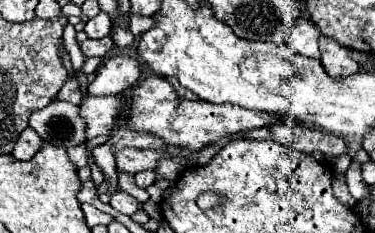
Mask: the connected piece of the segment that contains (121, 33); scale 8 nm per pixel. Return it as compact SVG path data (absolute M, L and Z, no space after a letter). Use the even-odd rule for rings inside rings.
M119 27L119 29L115 31L115 35L113 35L113 43L115 43L117 47L129 47L129 45L133 45L133 41L135 41L135 37L133 37L125 27Z

